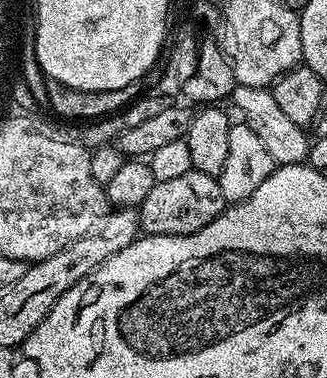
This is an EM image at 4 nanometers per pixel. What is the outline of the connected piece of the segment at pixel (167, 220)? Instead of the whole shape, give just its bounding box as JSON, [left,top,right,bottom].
[139,169,228,235]

